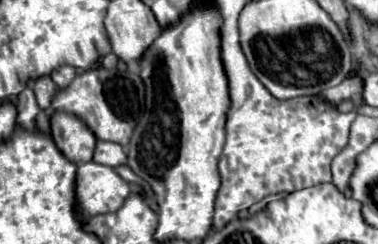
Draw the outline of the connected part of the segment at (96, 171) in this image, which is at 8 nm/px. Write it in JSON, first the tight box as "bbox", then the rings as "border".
{"bbox":[76,161,130,219],"border":[[[94,161],[78,165],[76,209],[82,219],[118,211],[130,193],[130,183],[124,181],[112,167]]]}

